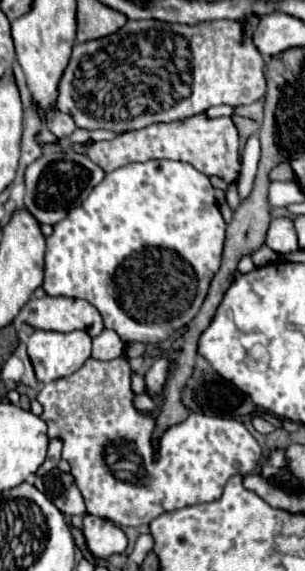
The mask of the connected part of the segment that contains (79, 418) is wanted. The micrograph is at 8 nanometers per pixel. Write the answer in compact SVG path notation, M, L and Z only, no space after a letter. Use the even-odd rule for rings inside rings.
M89 357L79 371L47 383L37 393L37 401L43 405L39 417L47 423L47 437L63 441L61 457L71 465L71 475L83 495L87 513L117 525L147 525L165 511L219 499L229 477L247 475L257 467L261 447L243 423L195 411L189 411L185 421L165 431L159 459L153 459L151 431L155 429L155 417L135 409L131 373L127 357L111 361ZM119 441L135 441L143 459L141 477L121 479L107 467L103 449Z

